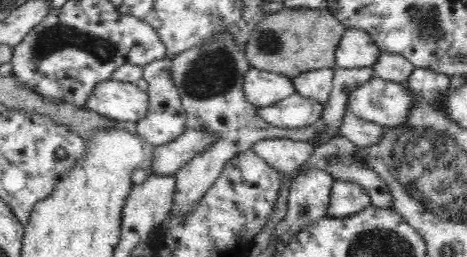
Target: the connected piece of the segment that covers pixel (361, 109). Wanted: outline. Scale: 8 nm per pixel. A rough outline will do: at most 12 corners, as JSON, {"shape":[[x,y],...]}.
{"shape":[[373,77],[347,111],[389,128],[409,119],[405,85]]}

